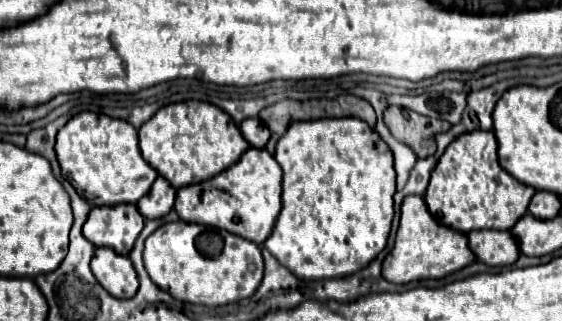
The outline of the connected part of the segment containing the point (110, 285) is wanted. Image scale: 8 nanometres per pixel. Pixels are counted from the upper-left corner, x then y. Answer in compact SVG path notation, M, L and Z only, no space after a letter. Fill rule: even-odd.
M95 248L91 270L99 284L115 298L131 298L139 288L131 260L109 248Z

